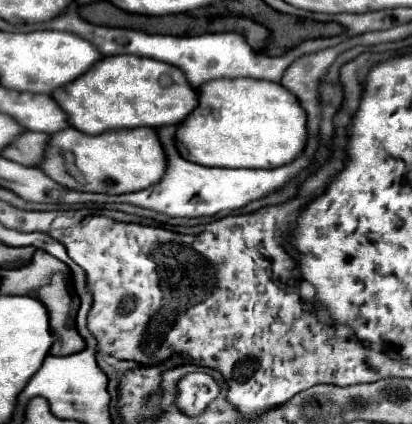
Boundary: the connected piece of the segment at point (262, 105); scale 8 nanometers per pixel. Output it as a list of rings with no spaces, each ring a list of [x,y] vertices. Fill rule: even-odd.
[[[237,77],[235,81],[219,79],[197,87],[197,95],[199,105],[195,107],[195,113],[191,113],[191,117],[187,117],[183,125],[177,125],[175,131],[175,147],[179,149],[183,159],[207,167],[273,169],[291,163],[303,151],[307,141],[307,115],[293,93],[283,89],[283,85],[251,77]]]

